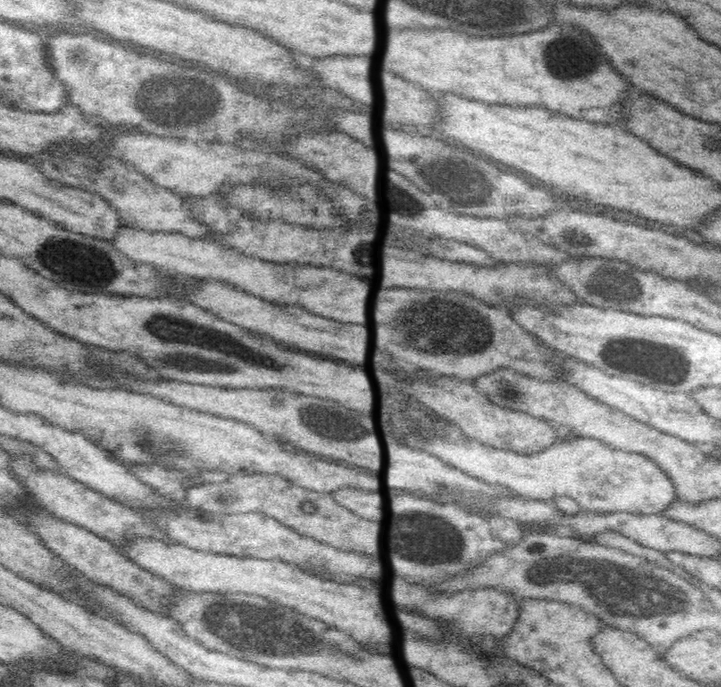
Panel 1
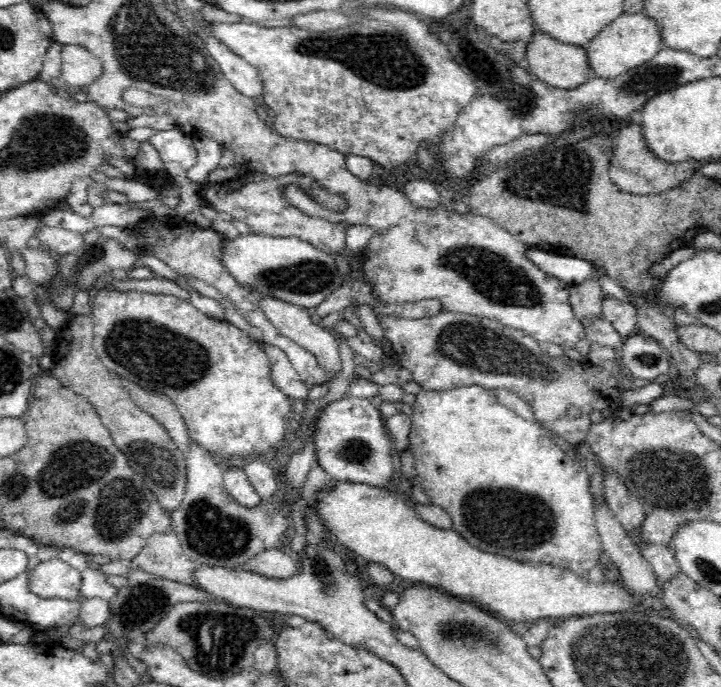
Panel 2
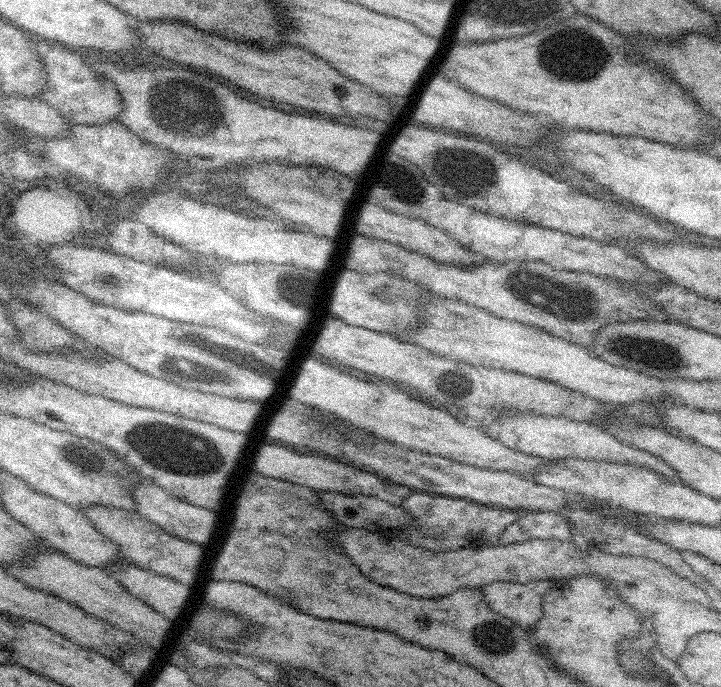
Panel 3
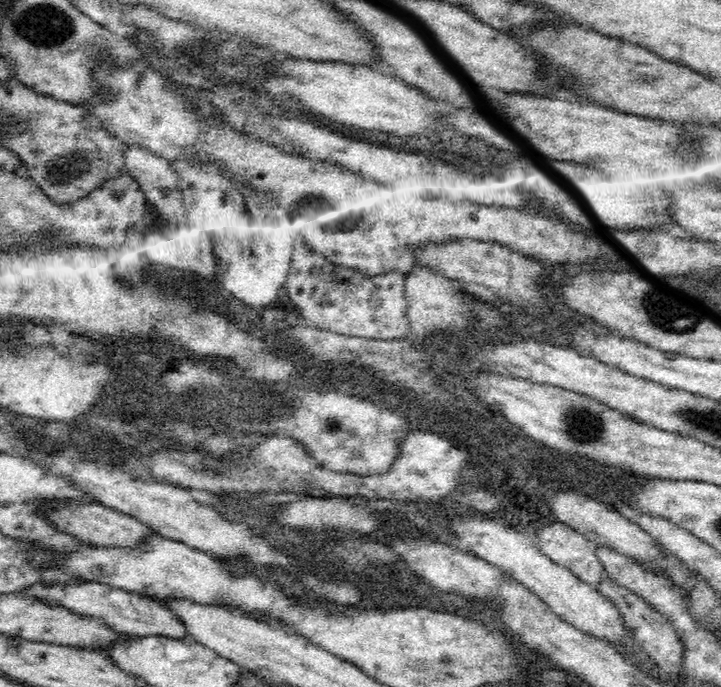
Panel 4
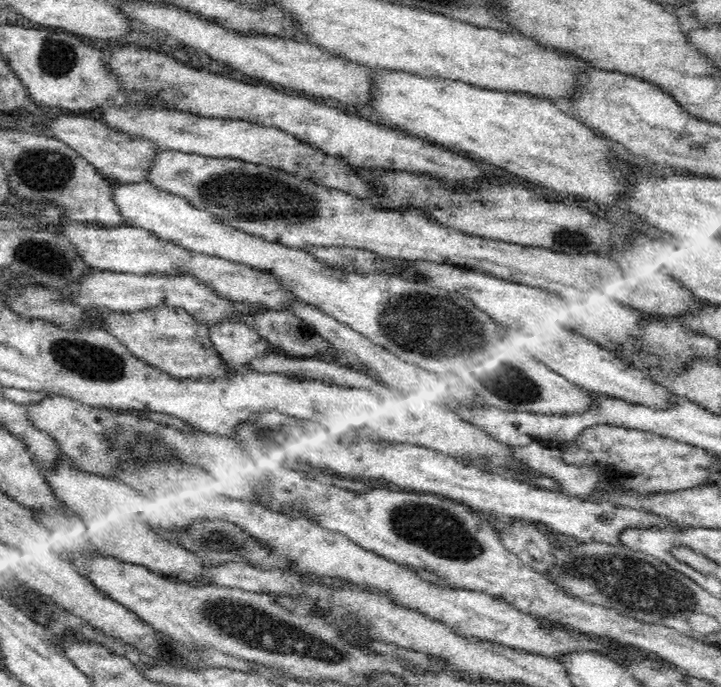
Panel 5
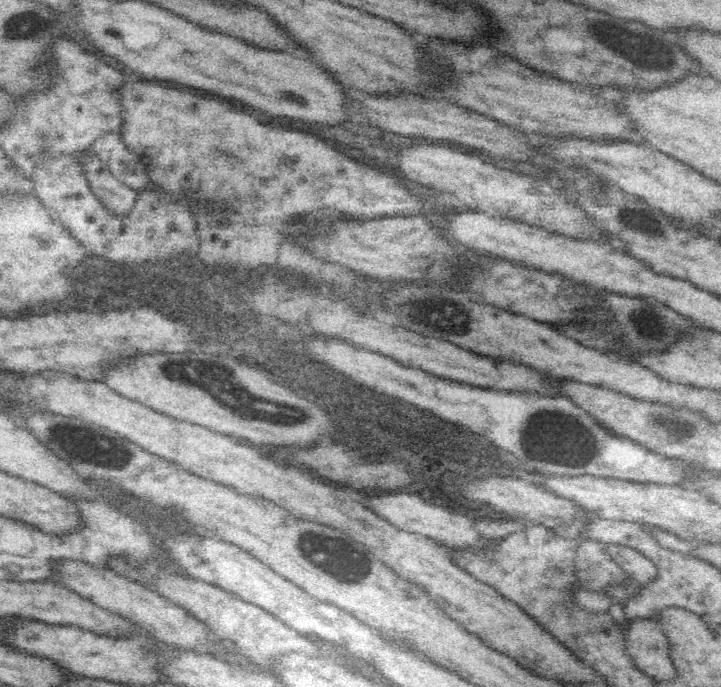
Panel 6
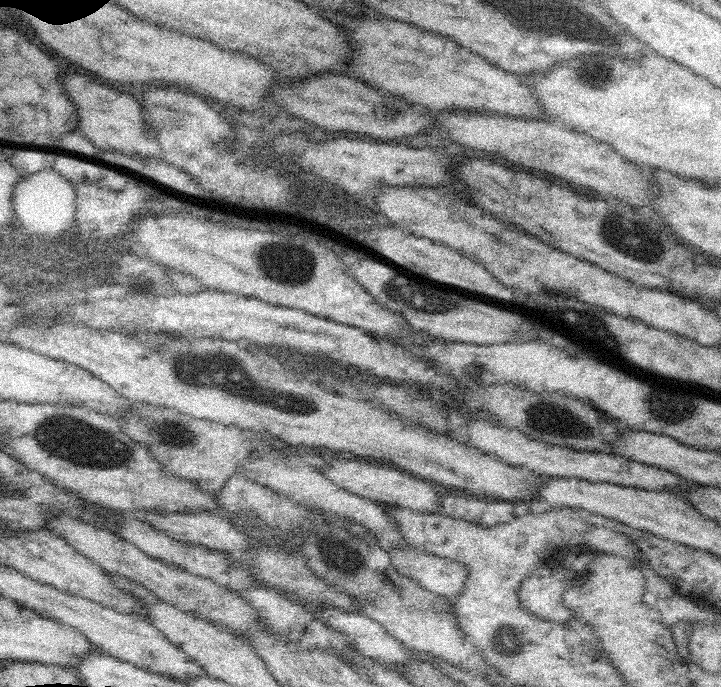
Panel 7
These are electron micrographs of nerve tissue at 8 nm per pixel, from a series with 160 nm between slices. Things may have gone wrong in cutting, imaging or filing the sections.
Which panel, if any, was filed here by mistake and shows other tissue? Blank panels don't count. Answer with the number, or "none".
2

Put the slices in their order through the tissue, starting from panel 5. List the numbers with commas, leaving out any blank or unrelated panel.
5, 1, 3, 7, 6, 4

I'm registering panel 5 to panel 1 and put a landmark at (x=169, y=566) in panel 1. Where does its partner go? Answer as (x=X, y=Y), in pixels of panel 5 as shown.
(x=165, y=563)

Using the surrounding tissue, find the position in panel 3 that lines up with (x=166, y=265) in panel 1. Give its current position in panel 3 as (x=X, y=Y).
(x=172, y=273)

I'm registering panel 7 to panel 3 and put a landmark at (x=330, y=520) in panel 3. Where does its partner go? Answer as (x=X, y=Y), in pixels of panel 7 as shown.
(x=349, y=519)

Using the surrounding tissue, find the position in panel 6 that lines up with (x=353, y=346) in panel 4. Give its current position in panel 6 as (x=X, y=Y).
(x=338, y=356)

